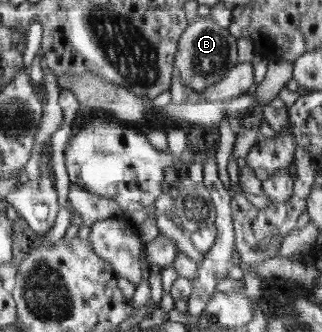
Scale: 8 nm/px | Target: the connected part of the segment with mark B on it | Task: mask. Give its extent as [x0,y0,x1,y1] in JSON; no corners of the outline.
[175,16,238,93]

